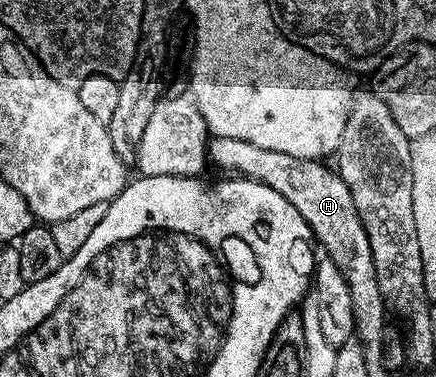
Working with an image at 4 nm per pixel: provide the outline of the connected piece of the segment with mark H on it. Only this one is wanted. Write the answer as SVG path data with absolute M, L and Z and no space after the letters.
M274 152L274 162L282 162L282 170L290 170L290 178L282 178L282 186L276 187L276 192L280 192L284 196L284 200L288 200L288 204L292 204L292 208L296 208L296 212L300 212L300 216L304 216L304 220L310 225L310 233L316 239L317 245L323 246L325 257L332 259L340 272L344 272L344 278L348 280L348 286L352 292L352 312L354 313L354 333L357 341L363 343L365 346L374 346L374 342L382 342L388 329L388 311L382 293L380 292L380 284L376 280L376 264L372 260L372 244L368 244L368 232L364 230L364 220L360 220L360 212L356 212L356 200L352 200L352 192L348 192L348 184L344 184L342 177L338 175L337 169L326 167L327 163L322 160L315 160L312 158L297 158L296 156L288 156L284 152Z

